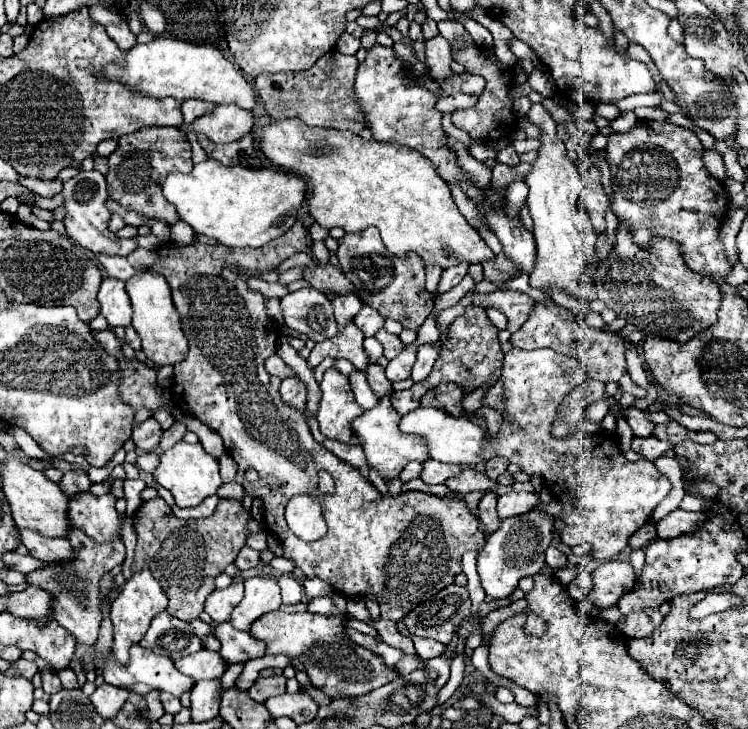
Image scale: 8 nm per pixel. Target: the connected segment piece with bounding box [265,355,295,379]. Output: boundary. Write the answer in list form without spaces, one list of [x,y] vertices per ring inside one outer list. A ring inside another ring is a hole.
[[[271,355],[271,357],[265,361],[265,369],[267,369],[269,375],[275,375],[275,377],[279,377],[279,379],[285,379],[285,377],[289,377],[289,375],[295,375],[295,373],[281,361],[279,355]]]

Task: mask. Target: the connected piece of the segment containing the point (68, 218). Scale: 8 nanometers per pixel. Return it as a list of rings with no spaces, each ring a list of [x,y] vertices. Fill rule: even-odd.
[[[79,171],[75,177],[71,177],[69,181],[63,183],[63,207],[65,207],[65,229],[67,235],[81,247],[93,251],[93,253],[107,253],[107,255],[123,255],[127,257],[129,253],[133,253],[139,245],[135,238],[117,239],[107,223],[111,219],[111,211],[107,209],[107,187],[105,187],[105,177],[99,171]]]

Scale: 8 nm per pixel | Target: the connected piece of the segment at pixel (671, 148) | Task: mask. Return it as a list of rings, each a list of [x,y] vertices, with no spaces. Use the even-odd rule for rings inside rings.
[[[639,119],[637,125],[627,133],[611,133],[609,143],[605,147],[607,153],[607,165],[611,169],[611,181],[613,181],[613,213],[623,219],[633,235],[635,241],[647,249],[647,243],[651,243],[651,237],[665,237],[673,239],[679,245],[683,245],[683,259],[685,263],[701,275],[727,275],[731,271],[731,265],[727,263],[723,255],[723,245],[719,241],[719,223],[727,211],[727,195],[723,183],[719,183],[715,177],[707,173],[701,161],[703,145],[697,139],[697,135],[689,129],[661,123],[661,121],[649,121]]]

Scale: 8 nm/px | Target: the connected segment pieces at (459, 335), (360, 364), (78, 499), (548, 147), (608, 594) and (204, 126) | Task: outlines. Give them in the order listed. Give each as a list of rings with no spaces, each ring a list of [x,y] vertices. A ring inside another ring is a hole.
[[[469,305],[465,309],[463,315],[459,315],[451,325],[449,325],[449,335],[445,339],[445,343],[441,345],[439,351],[439,359],[435,361],[435,367],[431,371],[431,375],[421,381],[415,383],[411,389],[407,391],[397,391],[391,395],[391,405],[401,413],[409,413],[413,409],[417,409],[419,399],[423,397],[425,391],[429,391],[431,387],[437,387],[439,383],[459,383],[465,391],[475,391],[481,385],[493,385],[499,377],[501,377],[501,363],[503,363],[503,353],[501,353],[501,345],[497,341],[497,333],[499,329],[487,319],[485,309],[481,305]]]
[[[347,323],[347,327],[341,329],[335,337],[315,343],[307,363],[309,367],[317,367],[325,357],[333,357],[333,359],[347,359],[359,371],[363,371],[369,365],[369,359],[363,351],[363,339],[365,339],[363,333],[353,323]]]
[[[81,491],[69,497],[67,519],[71,529],[85,531],[91,539],[105,543],[121,531],[121,519],[115,511],[113,493],[95,497],[91,491]]]
[[[533,103],[527,119],[541,129],[541,147],[537,149],[537,159],[531,163],[531,171],[525,175],[529,187],[527,207],[535,223],[535,243],[537,243],[537,261],[535,271],[529,275],[529,285],[543,289],[545,285],[555,285],[565,289],[573,297],[595,299],[593,271],[587,271],[587,263],[595,257],[597,233],[593,233],[589,215],[583,211],[579,197],[583,191],[583,179],[575,163],[567,157],[565,143],[557,137],[557,123],[545,111],[541,103]]]
[[[621,559],[601,563],[593,571],[593,589],[587,599],[599,609],[613,607],[623,593],[635,587],[635,581],[637,577],[631,563]]]
[[[217,105],[213,113],[203,115],[195,123],[183,123],[181,131],[203,133],[215,143],[231,143],[247,135],[253,127],[251,111],[245,111],[237,105]]]

